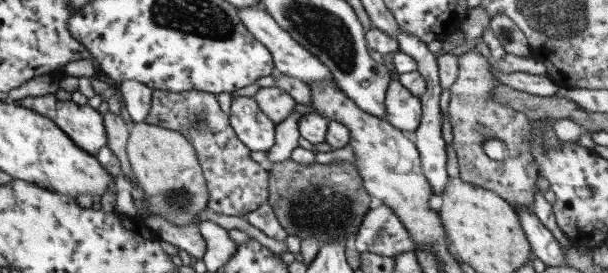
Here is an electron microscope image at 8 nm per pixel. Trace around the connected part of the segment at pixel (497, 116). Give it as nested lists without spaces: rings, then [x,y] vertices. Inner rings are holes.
[[[478,48],[468,49],[457,57],[457,74],[449,87],[447,119],[451,125],[451,145],[456,154],[459,179],[492,191],[514,210],[532,209],[537,167],[527,142],[530,120],[523,113],[491,99],[492,88],[501,83],[491,74],[489,66]],[[481,129],[487,129],[488,133],[481,134]],[[492,138],[499,139],[506,146],[506,157],[502,161],[492,161],[484,155],[483,141]]]

